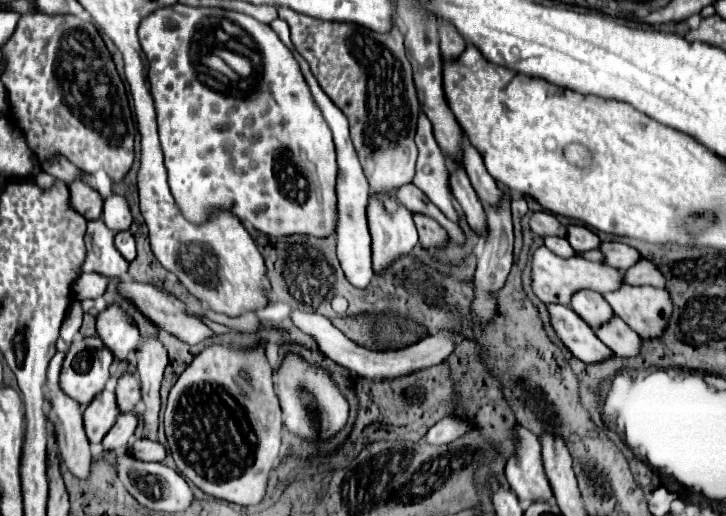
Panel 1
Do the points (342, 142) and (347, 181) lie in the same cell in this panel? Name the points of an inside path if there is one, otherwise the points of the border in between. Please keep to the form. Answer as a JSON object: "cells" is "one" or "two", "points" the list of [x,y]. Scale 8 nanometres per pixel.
{"cells":"one","points":[[347,162]]}

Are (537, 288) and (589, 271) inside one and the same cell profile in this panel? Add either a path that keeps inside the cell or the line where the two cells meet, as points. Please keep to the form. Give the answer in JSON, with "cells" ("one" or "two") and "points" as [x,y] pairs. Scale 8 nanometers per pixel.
{"cells":"one","points":[[537,286]]}

